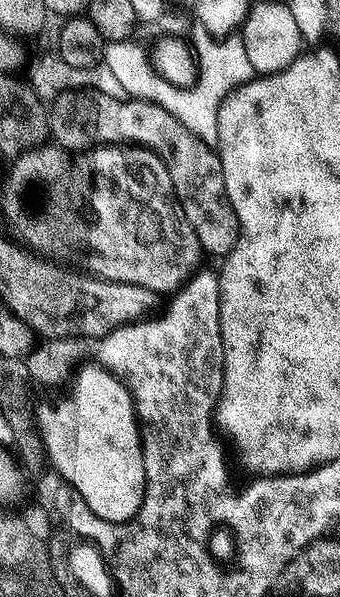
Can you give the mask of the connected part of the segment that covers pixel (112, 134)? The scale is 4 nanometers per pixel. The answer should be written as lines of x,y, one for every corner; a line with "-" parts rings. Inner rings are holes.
66,91
48,106
47,112
52,140
66,151
92,149
95,143
153,150
167,167
167,175
171,175
181,215
197,236
198,246
218,259
229,256
239,230
223,183
221,158
206,142
191,135
175,115
150,101
98,95
93,91

